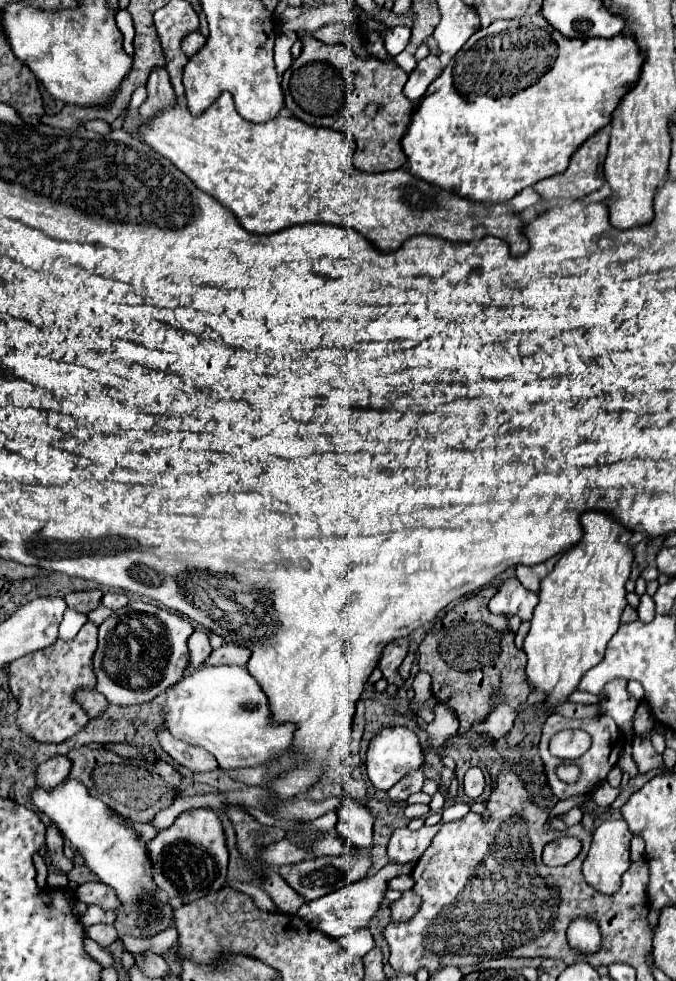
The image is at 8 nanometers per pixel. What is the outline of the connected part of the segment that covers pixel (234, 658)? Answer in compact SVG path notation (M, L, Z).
M224 644L218 650L214 650L208 656L206 664L202 664L202 666L218 666L218 664L246 666L248 658L250 658L250 650L248 648L242 648L242 646L236 646L236 644Z

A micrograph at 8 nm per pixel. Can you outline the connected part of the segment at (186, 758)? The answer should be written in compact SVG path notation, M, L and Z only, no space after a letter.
M162 728L162 730L158 732L158 740L160 740L162 748L164 748L178 764L186 766L186 768L192 770L192 772L210 772L210 770L216 770L216 768L218 768L216 758L214 758L208 750L190 746L190 744L186 744L186 742L180 742L180 740L174 738L166 728Z

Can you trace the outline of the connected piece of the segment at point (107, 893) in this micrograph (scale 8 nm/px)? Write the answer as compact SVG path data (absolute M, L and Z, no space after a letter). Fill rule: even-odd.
M86 882L86 884L78 886L78 890L74 894L80 902L96 904L104 910L116 910L120 906L120 900L116 898L116 892L102 882Z

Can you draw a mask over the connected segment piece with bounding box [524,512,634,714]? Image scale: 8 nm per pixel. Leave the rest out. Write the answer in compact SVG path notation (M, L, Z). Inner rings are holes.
M586 512L580 518L580 526L582 538L566 550L554 570L542 580L540 602L524 640L524 652L528 654L526 674L536 690L548 694L544 702L548 714L554 704L566 702L584 672L604 658L606 644L620 626L620 614L626 606L624 584L634 560L630 530L610 518L610 514Z

